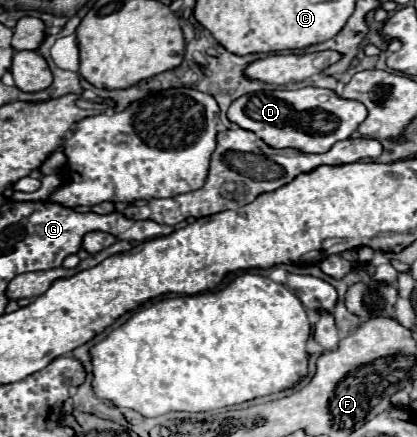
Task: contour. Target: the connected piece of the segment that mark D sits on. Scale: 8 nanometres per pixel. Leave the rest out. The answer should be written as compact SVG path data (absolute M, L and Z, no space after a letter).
M305 87L305 89L275 89L257 91L235 99L227 117L241 129L257 133L269 147L293 147L303 153L327 153L337 141L349 139L351 133L365 121L367 109L359 101L343 99L331 89Z

